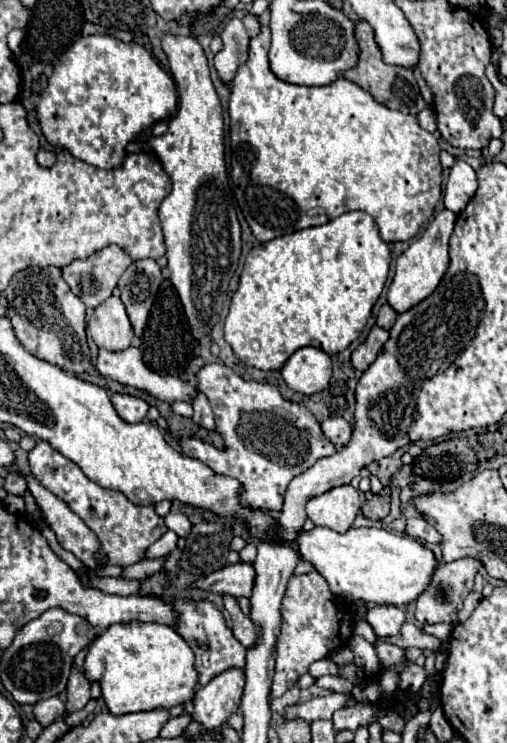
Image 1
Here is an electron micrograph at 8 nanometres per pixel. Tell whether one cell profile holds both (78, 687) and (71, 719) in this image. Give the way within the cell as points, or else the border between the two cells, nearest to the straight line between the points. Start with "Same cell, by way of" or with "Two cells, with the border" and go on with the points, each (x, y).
Two cells, with the border (65, 714), (81, 710), (81, 708), (84, 708), (87, 705), (87, 702), (89, 702), (89, 700), (92, 697)

